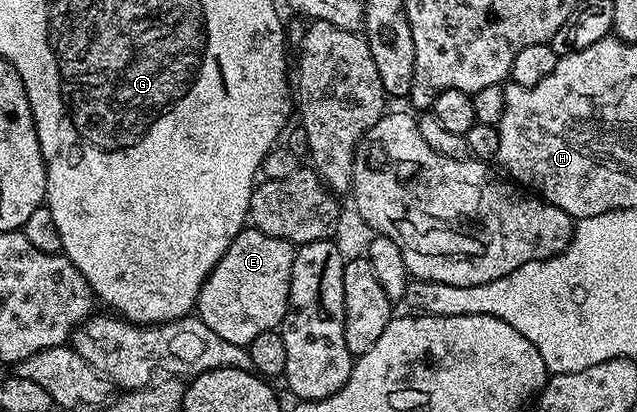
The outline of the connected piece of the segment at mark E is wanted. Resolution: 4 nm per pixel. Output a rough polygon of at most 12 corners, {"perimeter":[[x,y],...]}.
{"perimeter":[[244,227],[197,316],[250,346],[290,308],[295,246]]}

